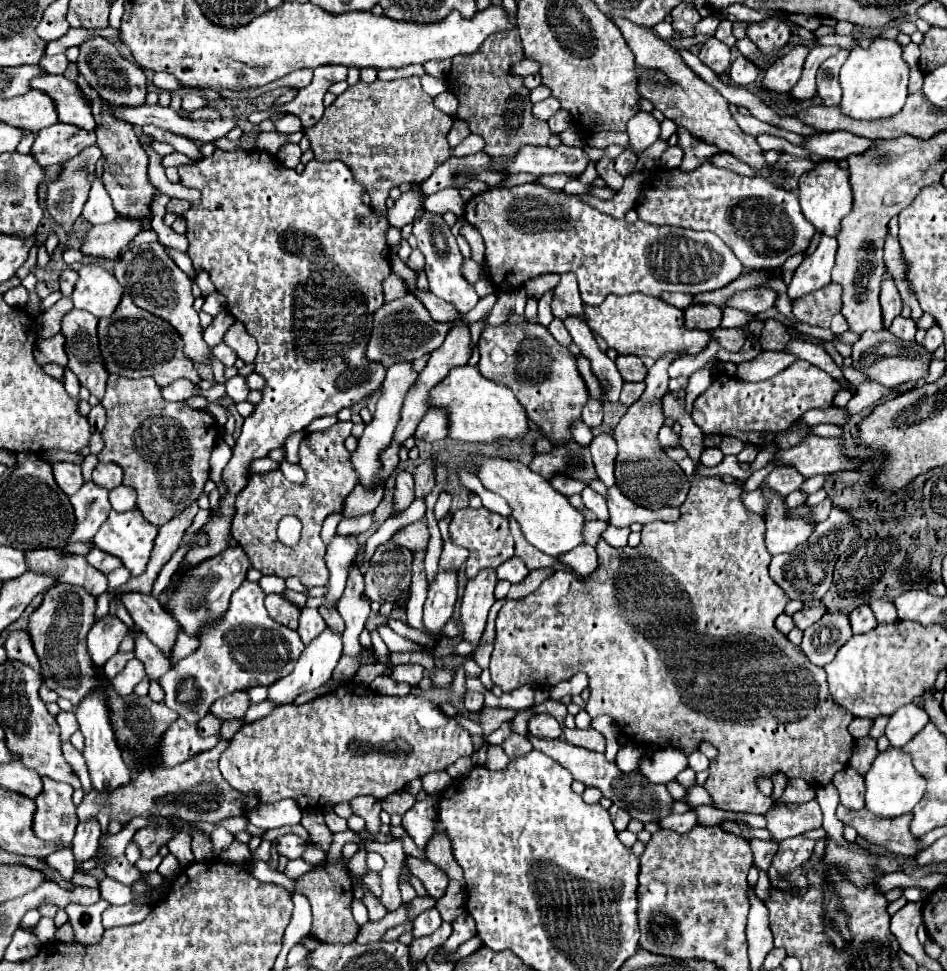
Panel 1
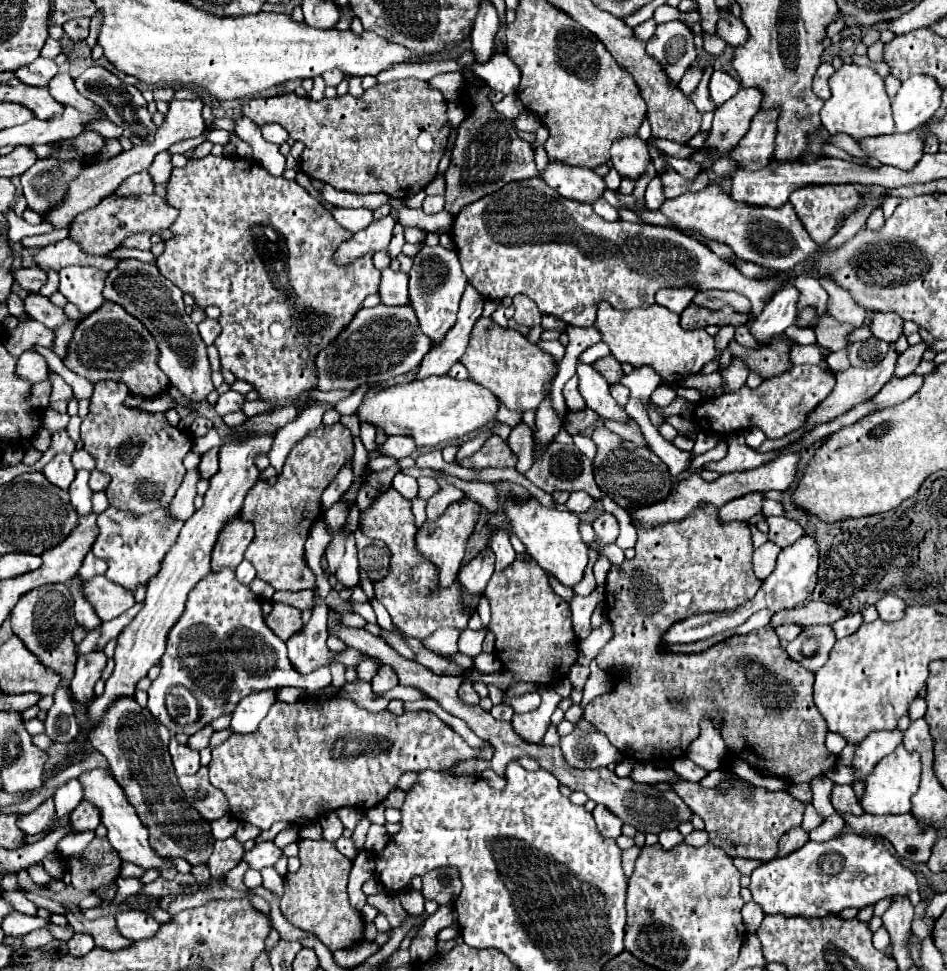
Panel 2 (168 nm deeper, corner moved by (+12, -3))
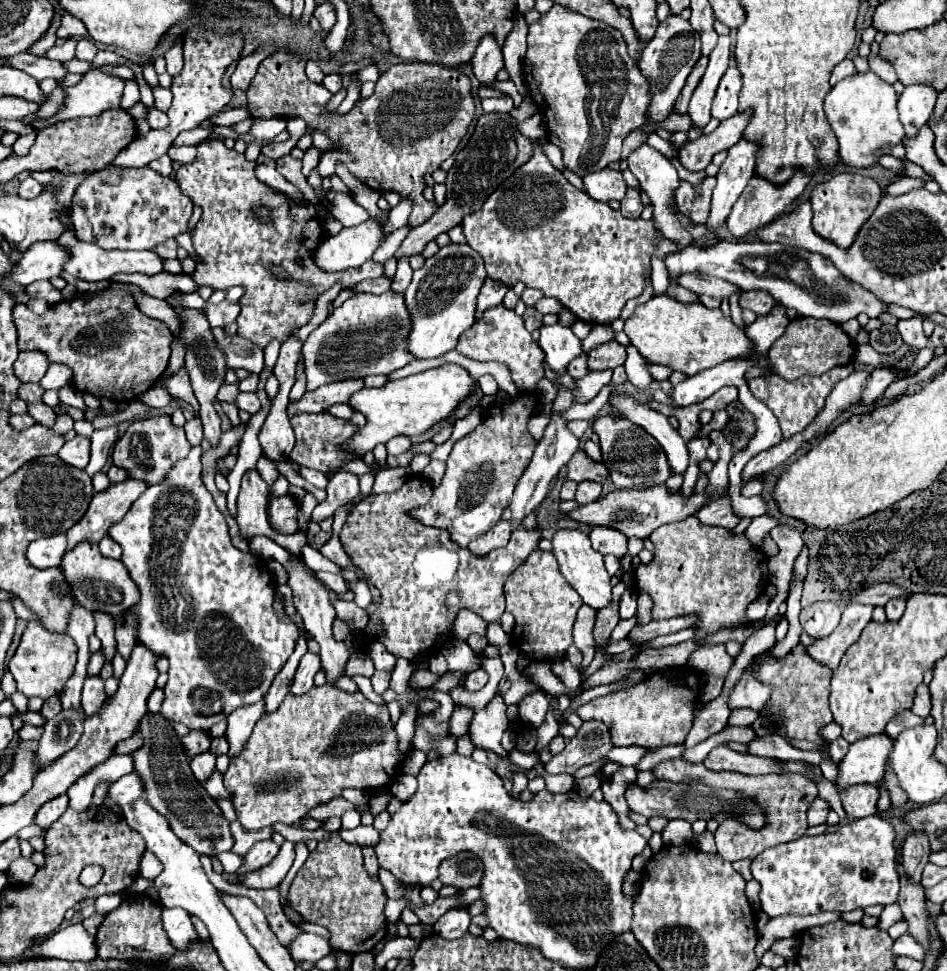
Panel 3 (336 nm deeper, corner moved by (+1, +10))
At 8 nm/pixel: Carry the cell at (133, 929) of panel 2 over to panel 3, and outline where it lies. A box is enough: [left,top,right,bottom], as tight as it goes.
[161,908,197,948]

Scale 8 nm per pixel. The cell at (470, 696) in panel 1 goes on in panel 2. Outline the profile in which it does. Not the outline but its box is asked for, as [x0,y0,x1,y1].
[460,681,480,705]

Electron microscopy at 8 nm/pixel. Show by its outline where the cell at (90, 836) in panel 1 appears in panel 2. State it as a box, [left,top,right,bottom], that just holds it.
[70,801,100,831]

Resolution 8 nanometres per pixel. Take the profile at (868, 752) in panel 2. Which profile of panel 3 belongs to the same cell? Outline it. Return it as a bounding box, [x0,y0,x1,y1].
[837,732,893,788]

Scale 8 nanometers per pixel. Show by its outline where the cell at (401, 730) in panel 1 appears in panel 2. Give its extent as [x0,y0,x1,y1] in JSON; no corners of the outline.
[210,697,494,831]

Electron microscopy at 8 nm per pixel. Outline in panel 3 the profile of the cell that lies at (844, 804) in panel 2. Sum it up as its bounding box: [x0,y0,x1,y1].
[839,784,879,818]

